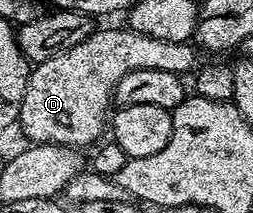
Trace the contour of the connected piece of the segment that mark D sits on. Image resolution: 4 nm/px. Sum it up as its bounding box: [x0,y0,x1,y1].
[19,26,198,149]

